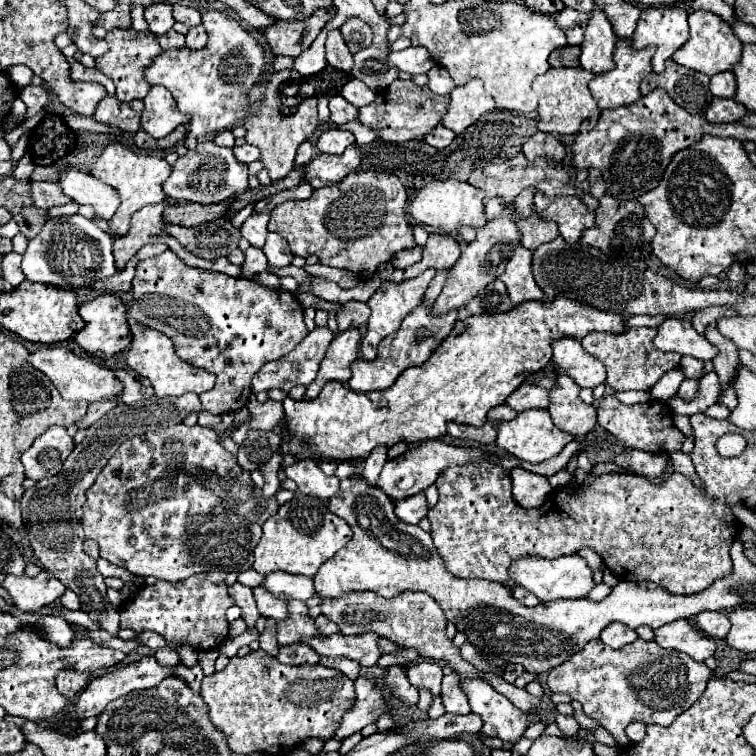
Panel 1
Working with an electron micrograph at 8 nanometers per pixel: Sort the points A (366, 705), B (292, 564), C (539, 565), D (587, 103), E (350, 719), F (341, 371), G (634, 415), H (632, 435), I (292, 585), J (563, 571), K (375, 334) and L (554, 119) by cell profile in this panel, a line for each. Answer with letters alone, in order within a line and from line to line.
A E
B
C J
D L
F
G H
I
K

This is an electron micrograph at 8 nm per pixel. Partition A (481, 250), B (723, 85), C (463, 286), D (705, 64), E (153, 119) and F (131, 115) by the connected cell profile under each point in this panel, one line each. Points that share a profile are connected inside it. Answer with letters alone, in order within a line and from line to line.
A C
B
D
E
F

